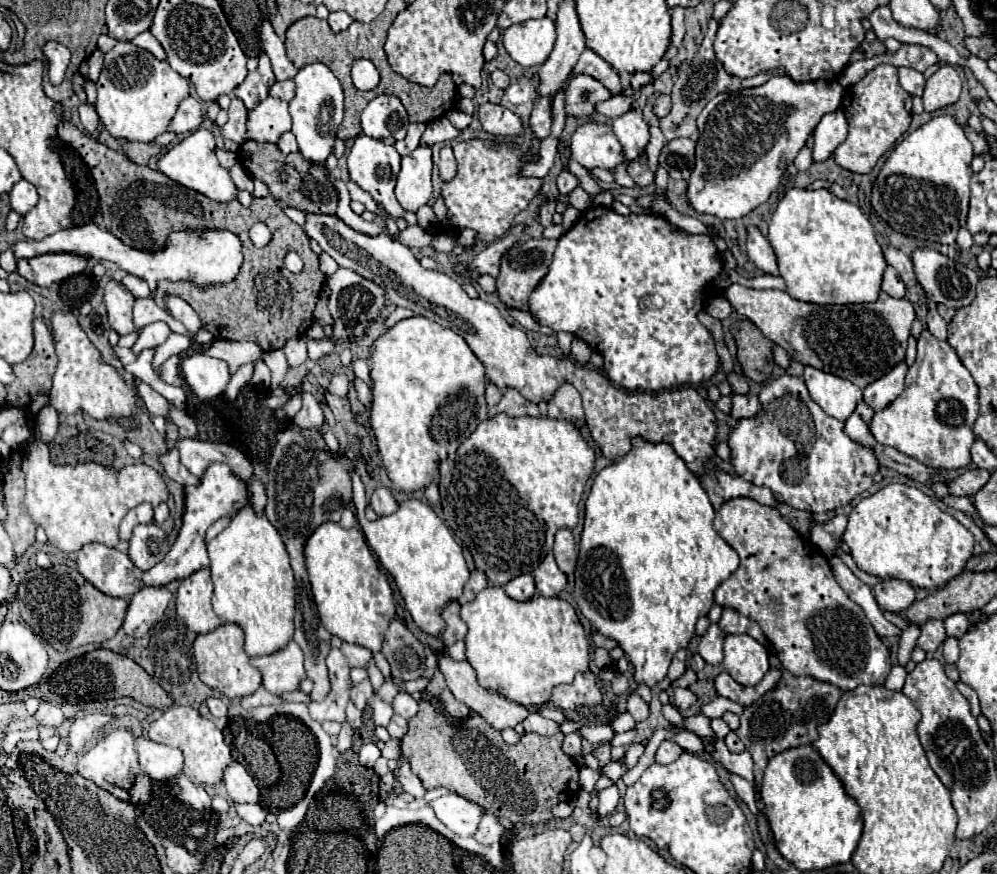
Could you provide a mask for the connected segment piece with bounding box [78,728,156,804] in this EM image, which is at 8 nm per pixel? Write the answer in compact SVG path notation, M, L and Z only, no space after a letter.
M112 730L108 736L104 736L94 748L90 748L80 760L78 760L78 774L82 774L84 778L92 780L94 784L98 784L100 788L108 790L110 794L128 800L132 804L136 802L150 802L156 804L154 794L152 794L152 780L148 774L144 774L140 770L138 764L138 756L136 756L136 746L134 746L134 736L124 730Z

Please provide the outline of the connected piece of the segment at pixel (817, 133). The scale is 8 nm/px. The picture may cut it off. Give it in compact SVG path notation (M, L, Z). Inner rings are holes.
M842 110L826 114L814 130L814 148L812 158L814 162L826 162L832 152L846 140L848 122Z

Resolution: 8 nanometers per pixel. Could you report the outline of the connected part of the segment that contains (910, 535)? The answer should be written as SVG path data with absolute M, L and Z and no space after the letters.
M888 484L876 494L860 500L848 516L842 542L850 548L850 556L862 572L878 578L900 578L910 582L914 588L926 590L942 588L952 578L960 576L974 548L974 536L958 520L942 512L924 492L906 484Z

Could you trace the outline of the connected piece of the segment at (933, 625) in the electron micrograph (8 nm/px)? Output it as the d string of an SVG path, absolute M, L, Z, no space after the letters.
M928 620L922 626L922 634L918 638L918 646L924 652L934 652L942 642L946 640L946 632L944 632L944 624L940 620Z

